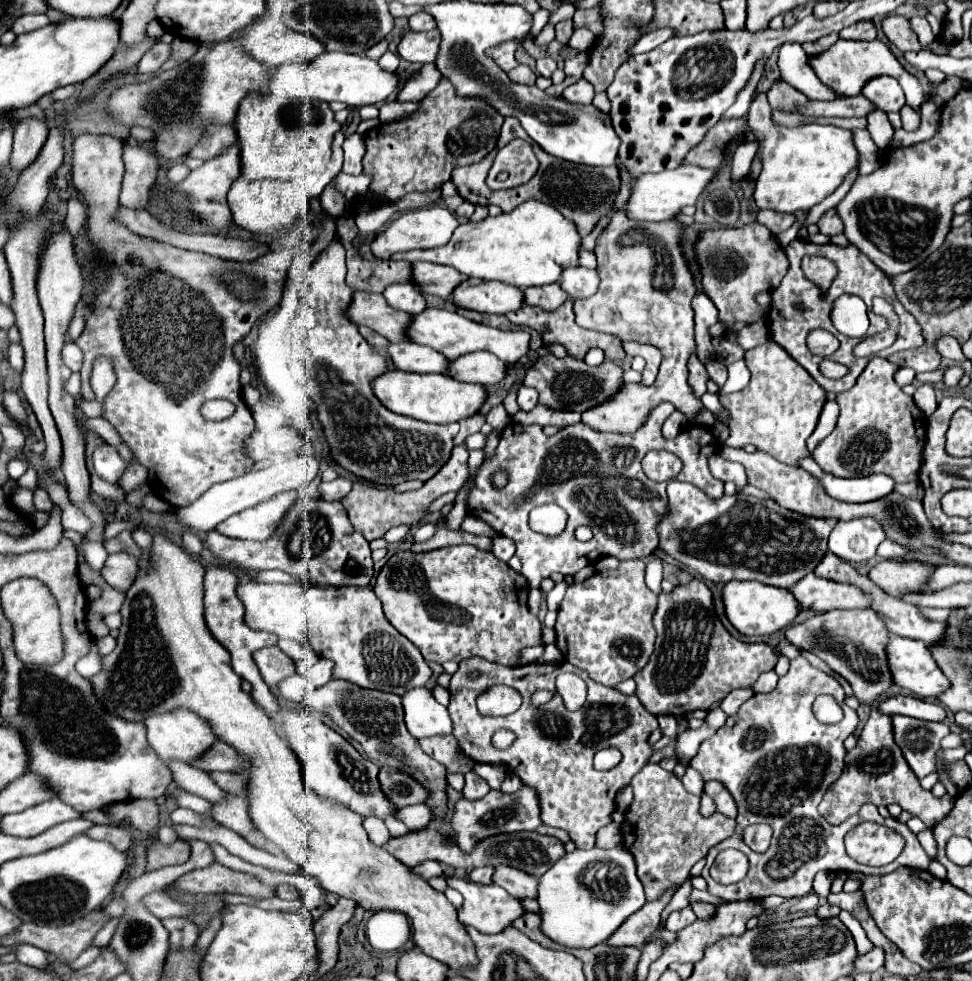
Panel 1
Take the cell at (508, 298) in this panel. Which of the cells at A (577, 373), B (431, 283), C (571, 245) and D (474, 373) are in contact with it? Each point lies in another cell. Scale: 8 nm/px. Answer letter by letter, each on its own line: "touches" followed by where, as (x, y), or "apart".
A: apart
B: touches (455, 288)
C: touches (496, 280)
D: apart

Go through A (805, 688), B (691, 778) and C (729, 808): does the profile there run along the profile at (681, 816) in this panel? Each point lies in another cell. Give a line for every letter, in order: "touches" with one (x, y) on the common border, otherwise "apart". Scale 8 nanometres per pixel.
A: touches (724, 839)
B: touches (689, 791)
C: touches (725, 815)

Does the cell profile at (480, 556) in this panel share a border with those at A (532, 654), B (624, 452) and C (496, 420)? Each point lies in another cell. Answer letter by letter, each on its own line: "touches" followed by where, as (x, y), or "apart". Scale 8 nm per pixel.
A: touches (524, 648)
B: touches (525, 580)
C: apart

